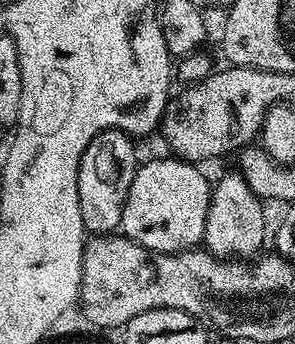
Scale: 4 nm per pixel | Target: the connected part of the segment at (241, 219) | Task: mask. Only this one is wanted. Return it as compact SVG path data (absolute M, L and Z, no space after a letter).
M239 171L222 174L212 185L203 248L215 257L225 259L248 259L259 254L264 245L264 208L265 202L254 191L250 191Z

